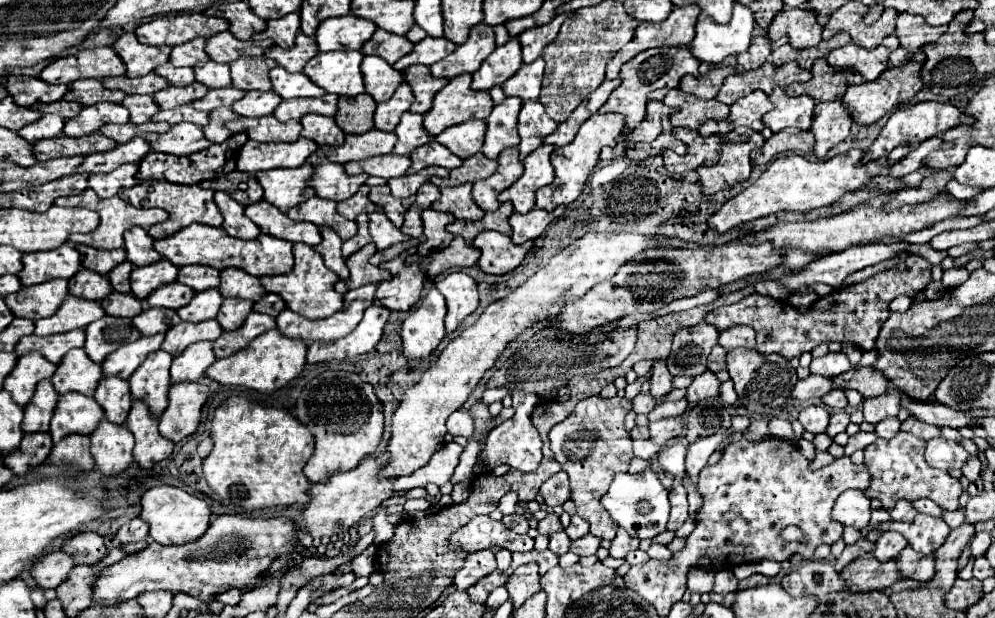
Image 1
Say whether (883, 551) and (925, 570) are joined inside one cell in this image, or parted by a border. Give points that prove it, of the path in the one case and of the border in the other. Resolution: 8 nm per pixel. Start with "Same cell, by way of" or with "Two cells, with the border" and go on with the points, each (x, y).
Two cells, with the border (897, 558), (898, 555), (900, 555), (900, 553), (909, 544)

